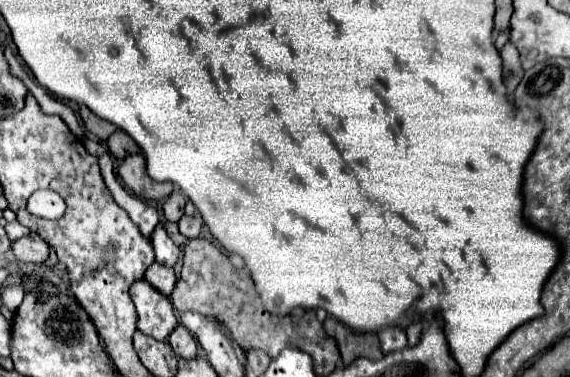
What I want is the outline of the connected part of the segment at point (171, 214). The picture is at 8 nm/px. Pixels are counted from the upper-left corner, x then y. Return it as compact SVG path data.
M172 193L172 195L164 201L162 209L164 209L164 217L166 217L168 221L178 221L178 219L184 215L184 199L182 199L180 195Z

